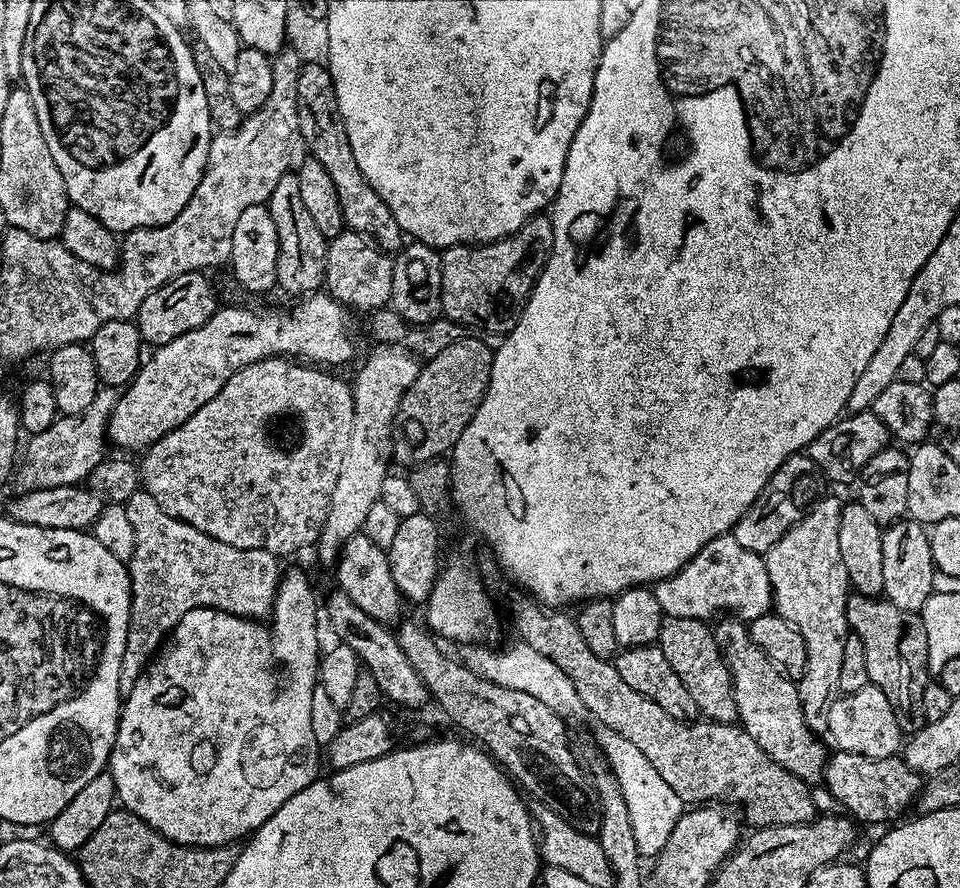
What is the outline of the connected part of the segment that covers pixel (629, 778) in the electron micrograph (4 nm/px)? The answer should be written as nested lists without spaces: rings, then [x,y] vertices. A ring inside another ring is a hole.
[[[603,726],[595,729],[595,747],[600,749],[604,755],[604,761],[608,763],[608,769],[612,774],[622,792],[622,798],[626,800],[626,810],[630,812],[630,826],[634,826],[634,842],[638,846],[641,857],[654,858],[666,846],[678,818],[683,816],[686,805],[666,782],[662,782],[662,777],[658,775],[658,770],[650,766],[650,761],[634,742],[626,742],[622,734]]]

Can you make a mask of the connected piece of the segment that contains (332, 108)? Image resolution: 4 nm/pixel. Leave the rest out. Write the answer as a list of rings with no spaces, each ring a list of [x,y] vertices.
[[[305,63],[298,74],[298,130],[303,147],[308,147],[306,149],[307,155],[313,156],[318,162],[322,162],[323,168],[334,181],[334,190],[338,190],[338,203],[342,205],[345,229],[361,232],[381,252],[389,254],[399,252],[406,243],[406,233],[398,226],[394,214],[390,214],[390,206],[386,206],[386,202],[382,202],[380,195],[366,182],[362,170],[358,170],[358,162],[354,159],[354,150],[350,150],[350,138],[346,138],[346,130],[338,110],[338,98],[334,94],[334,82],[325,66]]]

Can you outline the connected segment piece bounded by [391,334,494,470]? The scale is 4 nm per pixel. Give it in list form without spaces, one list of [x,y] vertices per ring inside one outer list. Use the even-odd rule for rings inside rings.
[[[463,336],[458,342],[446,346],[442,354],[424,360],[418,378],[404,392],[402,402],[392,423],[391,459],[405,464],[408,470],[418,464],[447,457],[458,442],[462,430],[474,418],[486,390],[490,386],[492,353],[494,351],[482,338]]]

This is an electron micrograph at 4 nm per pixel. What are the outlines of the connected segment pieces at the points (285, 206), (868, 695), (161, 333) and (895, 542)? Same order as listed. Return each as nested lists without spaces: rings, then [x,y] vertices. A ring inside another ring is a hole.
[[[290,170],[282,178],[278,178],[278,186],[274,186],[274,194],[270,194],[267,205],[270,218],[274,218],[274,230],[278,230],[276,283],[279,291],[289,292],[292,298],[303,298],[321,291],[324,288],[328,241],[302,203],[295,171]]]
[[[870,683],[862,686],[862,690],[845,692],[837,696],[836,701],[830,706],[827,735],[832,736],[839,751],[862,754],[866,758],[895,756],[902,748],[898,718],[890,702],[886,702],[886,694],[882,694],[880,688]]]
[[[203,271],[187,272],[181,276],[175,276],[170,282],[166,282],[154,294],[150,294],[142,302],[134,317],[136,329],[140,332],[141,341],[145,345],[159,346],[166,342],[174,342],[182,334],[190,330],[198,330],[216,313],[218,301],[212,284],[207,280]]]
[[[905,518],[887,525],[882,532],[882,586],[883,599],[890,601],[898,610],[918,612],[926,606],[926,598],[933,594],[931,582],[938,571],[932,561],[930,532],[919,520]]]

